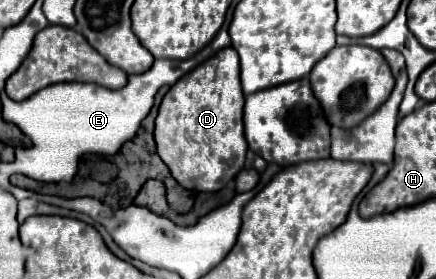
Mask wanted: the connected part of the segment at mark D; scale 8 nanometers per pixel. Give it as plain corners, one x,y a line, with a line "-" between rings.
231,46
219,50
219,54
199,64
169,88
161,100
155,120
155,142
157,154
169,166
173,178
187,190
217,192
243,168
247,154
247,142
243,134
243,90
239,80
239,56

